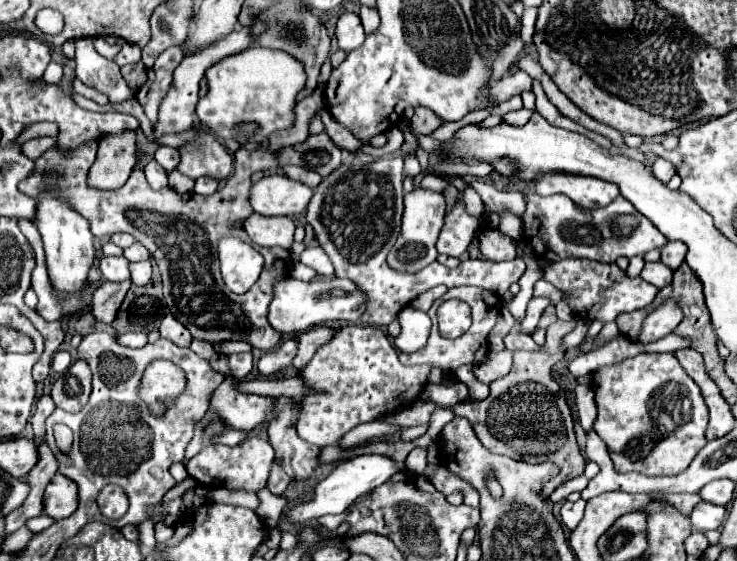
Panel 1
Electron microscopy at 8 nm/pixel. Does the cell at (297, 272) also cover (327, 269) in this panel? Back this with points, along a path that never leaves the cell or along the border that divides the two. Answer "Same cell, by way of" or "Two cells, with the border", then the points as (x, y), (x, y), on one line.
Two cells, with the border (298, 261), (301, 264), (314, 268), (317, 271), (318, 278)

